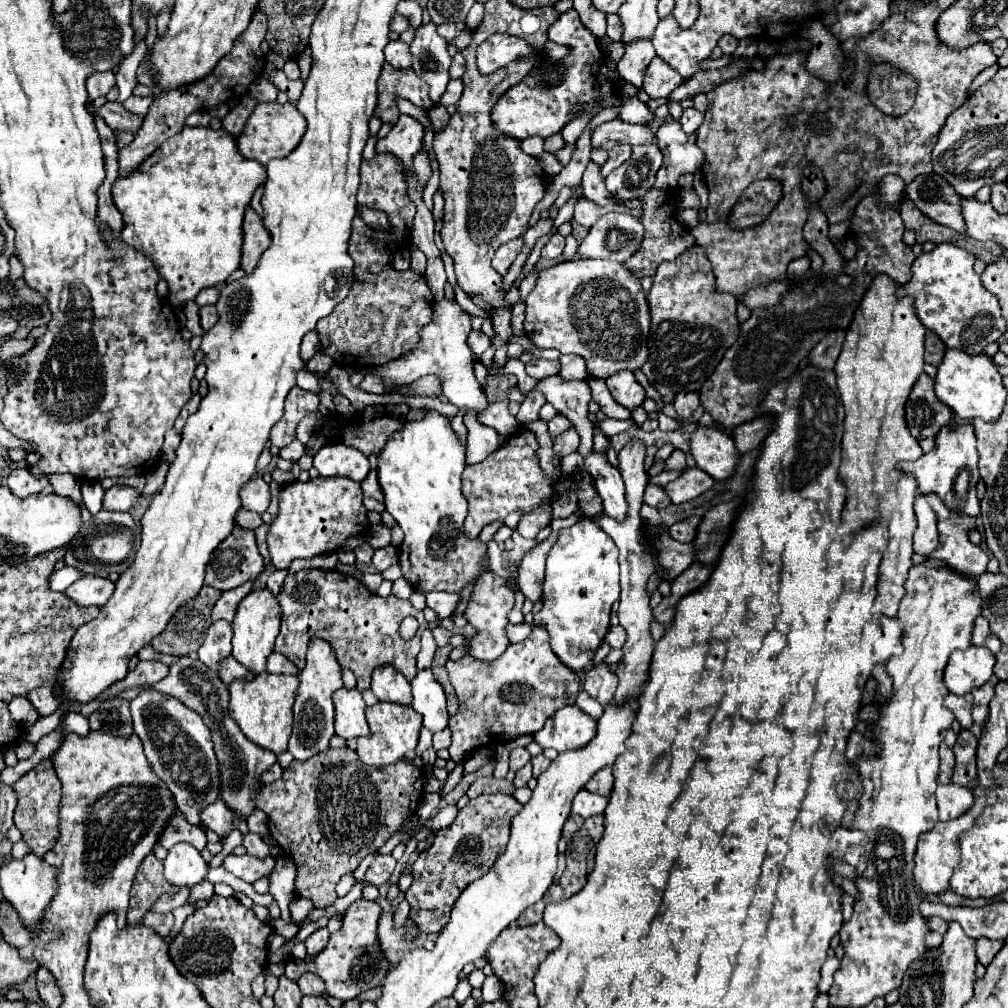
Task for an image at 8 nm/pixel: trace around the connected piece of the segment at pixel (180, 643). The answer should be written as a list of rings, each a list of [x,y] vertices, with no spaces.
[[[204,586],[200,596],[196,596],[196,600],[190,600],[180,612],[176,612],[166,632],[162,632],[160,636],[156,636],[156,640],[152,640],[154,650],[172,656],[194,654],[202,646],[204,636],[212,624],[210,614],[220,594],[222,594],[220,590]]]

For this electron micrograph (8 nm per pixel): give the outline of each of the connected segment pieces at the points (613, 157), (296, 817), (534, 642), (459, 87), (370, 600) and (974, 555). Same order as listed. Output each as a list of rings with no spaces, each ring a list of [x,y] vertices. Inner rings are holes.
[[[618,144],[616,148],[608,150],[608,160],[604,162],[604,166],[600,168],[600,174],[606,178],[614,168],[618,168],[620,164],[624,164],[628,158],[630,158],[630,150],[628,144]]]
[[[326,748],[316,756],[298,762],[294,760],[282,774],[280,780],[264,784],[256,796],[256,808],[268,814],[270,836],[282,846],[282,850],[296,862],[296,896],[310,898],[316,908],[326,908],[336,900],[336,884],[344,874],[350,874],[358,868],[364,856],[376,852],[394,832],[398,832],[404,820],[416,812],[420,796],[424,794],[424,772],[412,760],[398,760],[384,768],[372,768],[360,762],[358,754],[344,748]]]
[[[534,628],[532,634],[518,644],[510,644],[504,652],[504,656],[496,658],[492,664],[484,664],[482,660],[476,662],[470,654],[462,656],[460,660],[452,662],[448,660],[446,670],[450,674],[450,682],[454,686],[454,692],[460,700],[460,710],[450,718],[450,728],[452,728],[452,744],[450,744],[450,756],[458,764],[462,762],[472,750],[480,746],[498,746],[506,744],[520,734],[534,734],[538,732],[546,718],[552,716],[552,712],[560,710],[562,706],[574,704],[578,690],[580,690],[580,678],[574,670],[564,666],[560,658],[554,656],[550,642],[548,642],[548,632],[544,628]]]
[[[452,78],[448,82],[448,88],[444,92],[444,96],[440,98],[440,104],[442,106],[450,106],[450,104],[458,104],[460,96],[462,96],[462,90],[464,90],[464,82],[460,78]]]
[[[310,568],[286,576],[278,594],[278,602],[282,608],[282,628],[276,638],[274,652],[280,652],[298,668],[304,666],[308,640],[312,636],[320,636],[332,644],[340,666],[356,674],[356,688],[360,692],[370,688],[370,674],[382,664],[392,664],[406,676],[406,680],[416,676],[416,654],[420,652],[420,636],[428,628],[428,622],[424,620],[424,614],[416,610],[408,600],[400,600],[396,596],[380,598],[372,592],[366,594],[364,584],[354,576],[340,574],[338,570]],[[406,616],[414,616],[420,622],[418,634],[412,640],[404,640],[398,634],[400,622]]]
[[[926,496],[926,500],[936,508],[938,514],[938,532],[940,532],[940,542],[928,558],[942,560],[950,570],[968,576],[968,578],[978,578],[980,574],[986,572],[988,556],[980,546],[974,546],[968,540],[968,530],[976,526],[976,518],[972,520],[960,520],[954,512],[948,512],[936,496]]]

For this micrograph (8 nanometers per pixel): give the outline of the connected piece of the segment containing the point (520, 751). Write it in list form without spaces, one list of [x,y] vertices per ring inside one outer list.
[[[514,748],[514,750],[510,752],[510,770],[512,770],[512,772],[520,770],[520,766],[524,766],[530,758],[532,758],[532,756],[528,754],[526,748]]]

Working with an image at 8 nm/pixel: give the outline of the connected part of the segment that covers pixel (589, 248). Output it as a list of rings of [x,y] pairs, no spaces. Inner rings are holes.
[[[610,212],[590,228],[578,252],[588,258],[626,262],[640,250],[642,238],[644,226],[640,218],[628,212]]]

